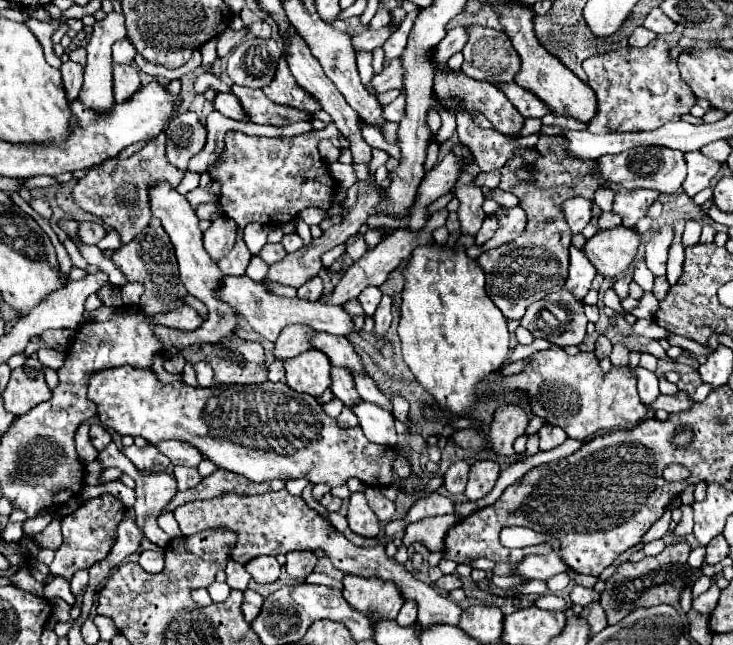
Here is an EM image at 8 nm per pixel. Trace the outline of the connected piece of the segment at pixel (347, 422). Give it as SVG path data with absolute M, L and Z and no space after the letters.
M344 406L344 410L340 412L340 416L338 416L336 420L338 420L338 426L342 426L342 428L358 426L358 418L356 418L356 416L354 416L354 412L352 412L350 408L346 408L346 406Z

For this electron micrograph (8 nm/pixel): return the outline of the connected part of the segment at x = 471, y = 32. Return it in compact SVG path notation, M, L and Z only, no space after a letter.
M466 26L468 42L462 50L462 72L474 80L486 80L494 86L514 82L520 60L510 38L500 30L484 26Z

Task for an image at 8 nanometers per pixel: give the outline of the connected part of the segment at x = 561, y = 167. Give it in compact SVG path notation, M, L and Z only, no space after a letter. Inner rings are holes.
M540 136L538 150L542 152L542 158L536 164L524 164L522 158L512 156L502 168L500 188L520 198L520 206L528 214L528 226L524 234L518 236L514 242L494 248L492 252L484 252L478 258L478 264L486 274L488 296L508 320L520 320L532 302L544 298L552 288L564 286L566 272L568 272L568 248L570 248L572 232L564 220L564 212L560 210L560 204L574 196L592 200L594 190L600 188L598 180L592 176L594 162L582 162L578 158L570 158L564 152L564 148L566 144L562 138ZM518 166L534 168L532 184L520 182L514 176L514 170Z

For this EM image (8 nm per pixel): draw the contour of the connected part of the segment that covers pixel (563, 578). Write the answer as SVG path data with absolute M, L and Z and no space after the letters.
M558 574L558 576L554 576L554 578L548 580L550 592L560 592L560 590L564 590L568 584L570 584L570 576L568 576L568 574Z

